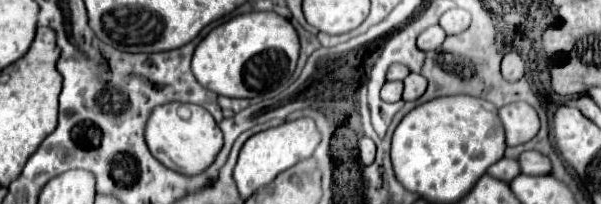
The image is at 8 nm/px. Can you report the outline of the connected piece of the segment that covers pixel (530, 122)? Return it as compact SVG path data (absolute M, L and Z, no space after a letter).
M523 101L509 103L509 105L501 107L499 117L505 127L507 145L527 143L539 133L539 125L541 125L539 115L531 105L523 103Z

